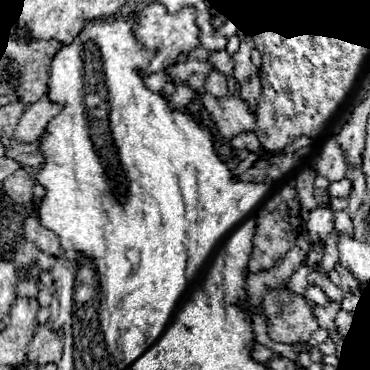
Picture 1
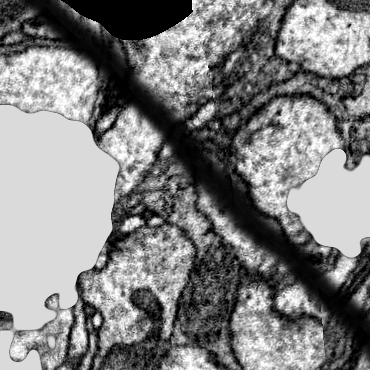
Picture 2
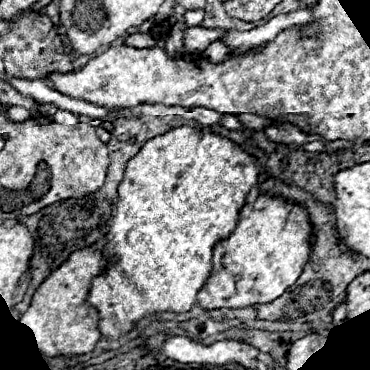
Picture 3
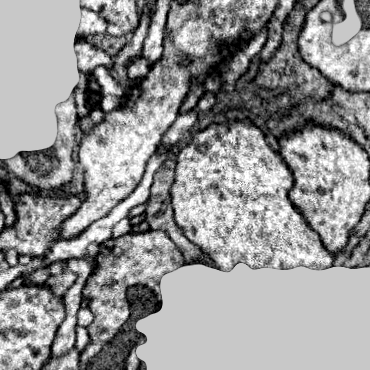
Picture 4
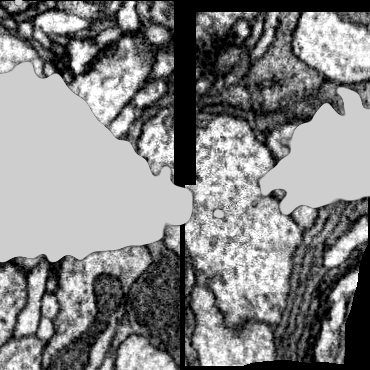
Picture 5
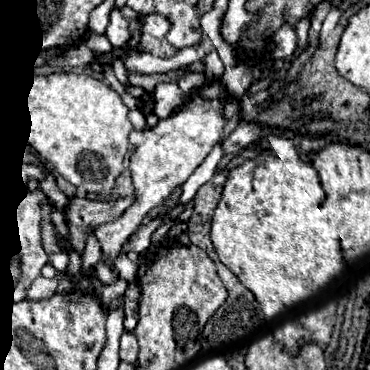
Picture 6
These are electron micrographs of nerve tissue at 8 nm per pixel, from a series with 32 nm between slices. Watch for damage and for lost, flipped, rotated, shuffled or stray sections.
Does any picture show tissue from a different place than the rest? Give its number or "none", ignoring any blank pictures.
1

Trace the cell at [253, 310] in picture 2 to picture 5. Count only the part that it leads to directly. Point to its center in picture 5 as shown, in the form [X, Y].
[231, 359]

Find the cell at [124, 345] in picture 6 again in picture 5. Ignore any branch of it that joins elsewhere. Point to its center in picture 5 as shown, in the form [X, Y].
[51, 306]

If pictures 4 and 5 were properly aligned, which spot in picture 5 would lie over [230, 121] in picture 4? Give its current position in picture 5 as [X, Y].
[218, 111]

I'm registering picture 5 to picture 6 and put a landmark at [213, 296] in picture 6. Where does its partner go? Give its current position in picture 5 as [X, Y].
[139, 263]

